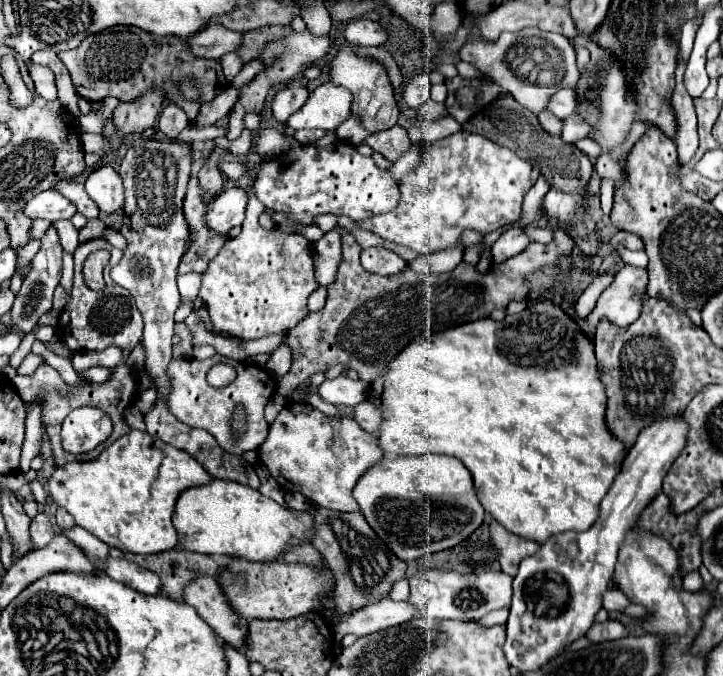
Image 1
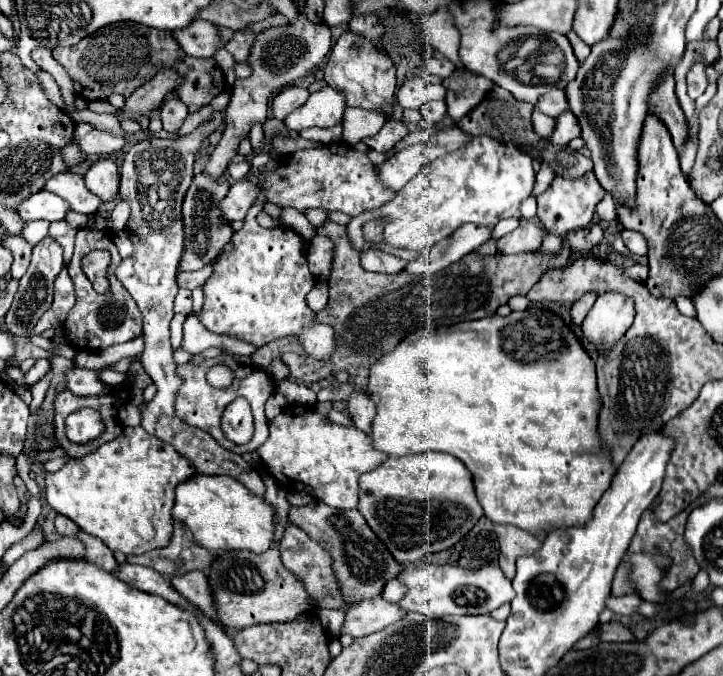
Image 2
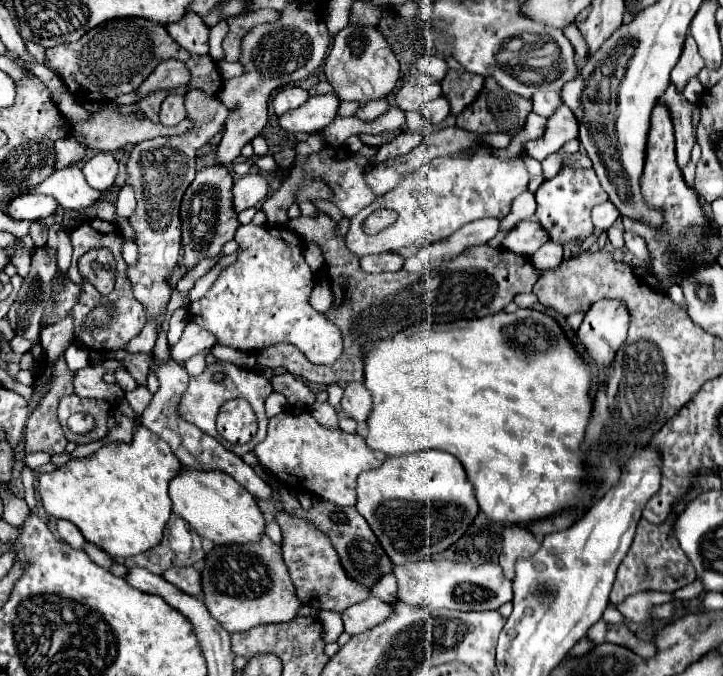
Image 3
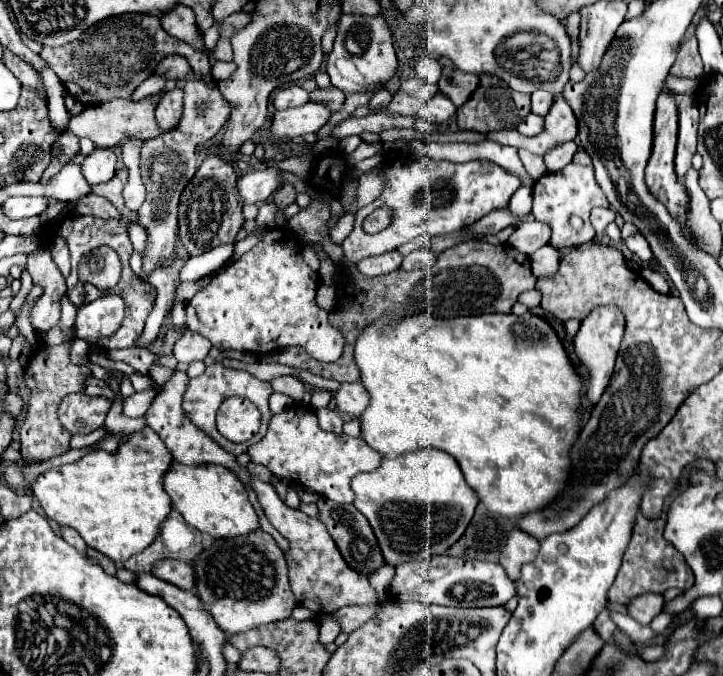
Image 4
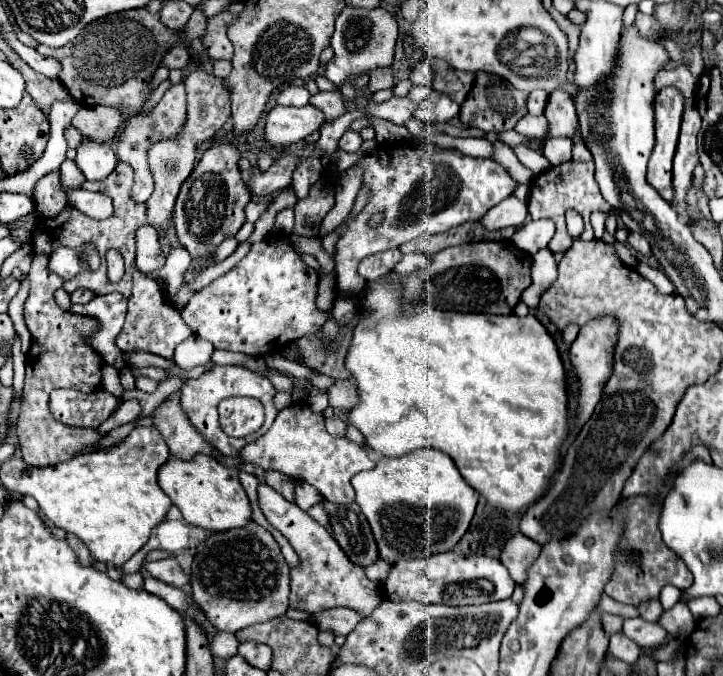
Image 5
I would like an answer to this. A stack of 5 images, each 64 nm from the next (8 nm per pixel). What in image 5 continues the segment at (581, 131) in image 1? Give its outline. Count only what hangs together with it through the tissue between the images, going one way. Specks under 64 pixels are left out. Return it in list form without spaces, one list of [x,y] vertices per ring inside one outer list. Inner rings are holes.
[[[562,90],[550,94],[546,120],[548,120],[548,134],[544,138],[538,138],[540,144],[544,144],[548,138],[558,138],[558,136],[572,138],[576,134],[578,118],[576,118],[576,110],[574,110],[570,94]],[[516,130],[500,132],[498,138],[500,138],[500,142],[504,142],[504,144],[508,144],[508,146],[520,146],[520,144],[526,146],[526,144],[528,144],[528,138],[524,138],[522,134],[516,134]]]

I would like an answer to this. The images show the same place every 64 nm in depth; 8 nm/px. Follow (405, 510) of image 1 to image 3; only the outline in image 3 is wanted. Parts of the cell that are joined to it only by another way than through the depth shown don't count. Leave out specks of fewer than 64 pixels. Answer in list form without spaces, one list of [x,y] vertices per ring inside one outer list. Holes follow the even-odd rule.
[[[442,450],[386,458],[380,468],[360,474],[356,490],[356,510],[366,518],[396,566],[418,562],[450,548],[480,510],[460,460]]]

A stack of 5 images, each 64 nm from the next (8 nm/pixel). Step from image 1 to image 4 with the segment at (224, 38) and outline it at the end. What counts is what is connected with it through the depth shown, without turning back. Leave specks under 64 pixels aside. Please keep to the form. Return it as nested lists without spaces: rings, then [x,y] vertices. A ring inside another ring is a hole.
[[[176,6],[176,12],[168,12],[168,16],[162,16],[162,28],[170,34],[176,36],[178,40],[184,40],[196,50],[204,50],[204,40],[202,32],[196,26],[196,14],[188,6]]]

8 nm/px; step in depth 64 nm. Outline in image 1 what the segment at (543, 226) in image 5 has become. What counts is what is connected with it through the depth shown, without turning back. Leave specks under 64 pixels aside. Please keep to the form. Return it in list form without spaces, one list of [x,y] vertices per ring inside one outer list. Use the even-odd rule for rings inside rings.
[[[508,230],[508,232],[504,232],[494,244],[492,244],[492,248],[490,248],[490,264],[502,264],[502,262],[506,262],[508,258],[512,258],[512,256],[516,256],[516,254],[520,254],[526,246],[530,244],[530,240],[528,240],[528,236],[524,234],[524,230]]]

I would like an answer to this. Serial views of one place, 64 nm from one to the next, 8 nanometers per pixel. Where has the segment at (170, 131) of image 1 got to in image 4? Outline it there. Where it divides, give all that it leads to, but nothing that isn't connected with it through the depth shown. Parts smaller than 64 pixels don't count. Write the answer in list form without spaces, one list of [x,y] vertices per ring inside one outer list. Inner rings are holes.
[[[166,92],[156,106],[156,122],[164,130],[172,130],[178,126],[182,118],[182,96],[184,92]]]

